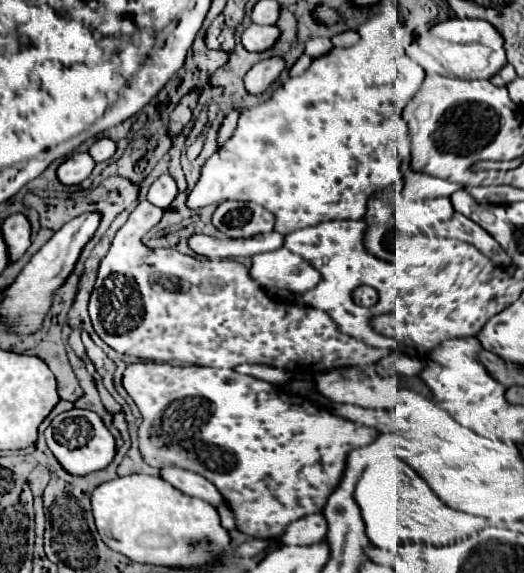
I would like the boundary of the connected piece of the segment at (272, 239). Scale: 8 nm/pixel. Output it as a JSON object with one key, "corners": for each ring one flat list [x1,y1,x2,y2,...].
{"corners":[[270,231,250,239,218,239,208,235,192,235,188,239,188,245,194,249,194,253,204,255,208,259,252,257,258,253,280,249,284,245,284,235,280,235,278,231]]}

